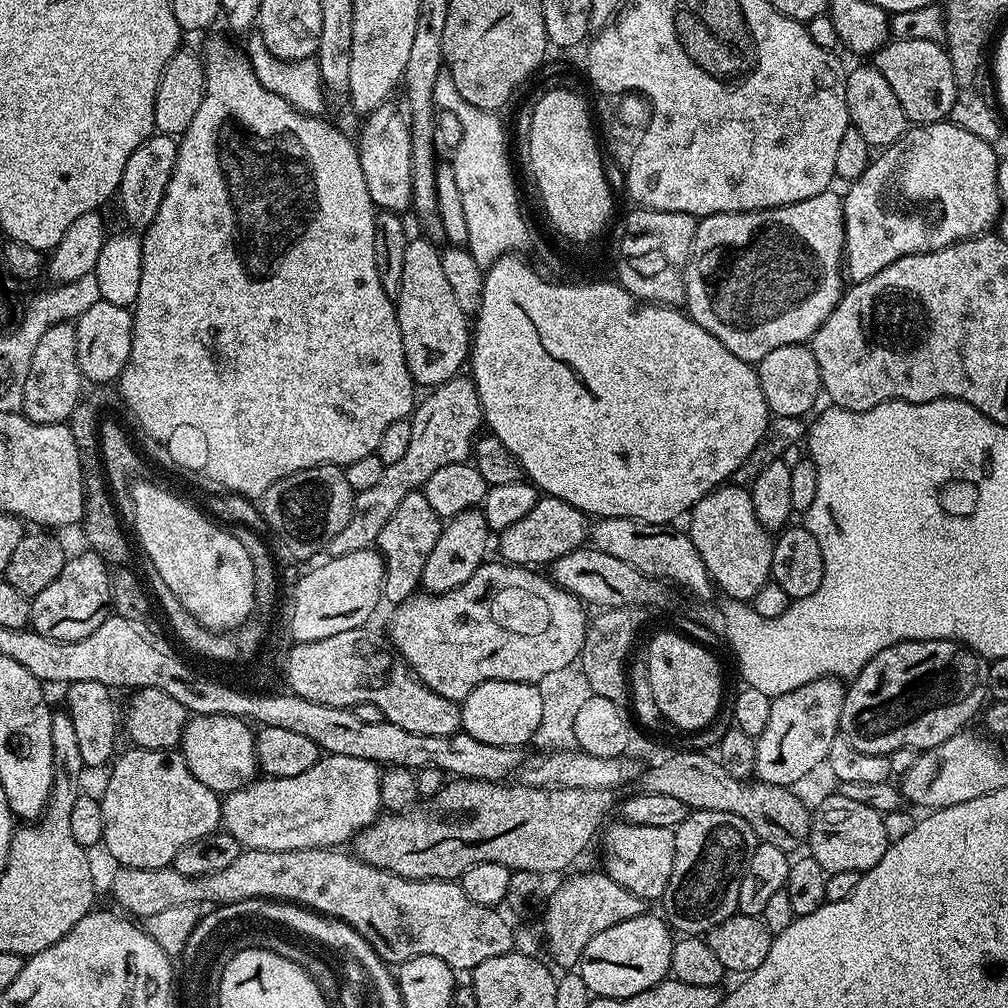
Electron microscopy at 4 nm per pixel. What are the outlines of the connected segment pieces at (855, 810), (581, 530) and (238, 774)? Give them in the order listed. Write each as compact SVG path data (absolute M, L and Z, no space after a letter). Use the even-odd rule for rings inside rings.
M839 794L826 797L821 802L820 808L821 812L817 811L812 817L812 825L806 845L807 851L816 859L818 866L822 866L822 870L829 874L842 870L850 870L861 874L869 872L880 861L882 854L886 854L890 843L886 834L883 815L870 810L870 806L862 806L862 802L850 802L850 798Z
M541 495L540 501L514 526L506 526L506 530L498 533L500 540L501 561L521 566L551 566L562 554L570 554L574 550L585 547L590 536L590 520L583 512L579 512L570 502L559 500L553 496Z
M193 715L184 728L178 748L184 753L190 774L194 774L202 786L210 786L210 790L218 794L245 788L257 779L256 738L247 720L236 716Z

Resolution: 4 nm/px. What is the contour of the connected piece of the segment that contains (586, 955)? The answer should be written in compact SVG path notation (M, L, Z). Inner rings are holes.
M645 914L618 922L610 926L610 930L602 930L602 934L594 934L594 938L586 942L586 950L582 950L580 955L578 973L593 997L630 998L642 994L642 990L650 990L669 975L674 932L657 916Z

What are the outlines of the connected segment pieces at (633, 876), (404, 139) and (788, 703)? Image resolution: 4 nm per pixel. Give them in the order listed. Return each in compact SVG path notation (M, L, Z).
M623 822L615 823L609 823L602 832L602 840L604 836L603 871L614 882L618 882L618 886L630 890L632 894L638 894L638 898L642 898L645 902L659 901L666 890L666 882L670 882L670 870L674 870L675 831L662 826L634 826Z
M388 102L379 104L369 116L363 117L358 151L373 205L386 212L404 214L412 208L412 134L409 121L390 105Z
M824 676L820 680L808 682L798 690L790 690L790 694L775 697L770 706L770 718L766 722L766 730L756 737L756 770L755 779L764 784L777 784L783 788L796 786L799 780L804 780L816 767L823 765L828 758L830 742L840 730L842 706L846 684L843 679L834 676Z

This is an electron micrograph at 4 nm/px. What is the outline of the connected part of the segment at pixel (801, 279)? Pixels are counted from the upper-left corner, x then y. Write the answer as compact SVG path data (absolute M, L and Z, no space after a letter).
M829 190L822 194L814 194L814 198L806 198L802 202L787 204L781 208L763 208L757 212L723 212L706 216L697 223L688 268L684 271L686 311L690 319L698 322L698 326L702 326L707 332L714 334L714 338L718 338L718 342L722 342L722 346L726 346L726 350L730 350L730 354L738 354L738 358L742 358L747 364L755 365L762 358L766 358L766 354L770 354L770 350L774 350L778 346L790 346L811 341L818 326L822 326L822 322L826 322L826 318L830 318L834 306L838 306L840 297L846 291L846 273L842 267L843 263L844 201L839 191L836 193L836 190Z

